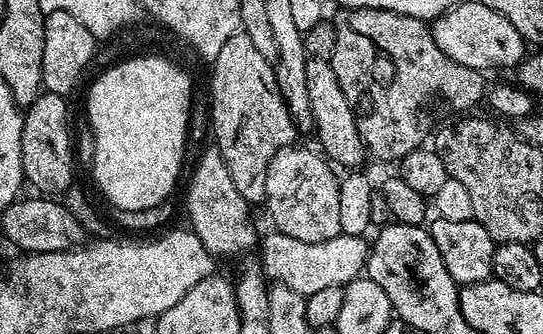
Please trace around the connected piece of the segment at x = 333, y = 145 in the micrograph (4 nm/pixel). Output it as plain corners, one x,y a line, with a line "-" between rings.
307,59
306,80
308,81
308,105
310,106
310,117
312,128
318,134
318,143
321,154
331,164
339,167
350,167
346,169
358,169
362,162
367,162
366,146
362,144
354,114
336,81
334,71
330,67
329,59

